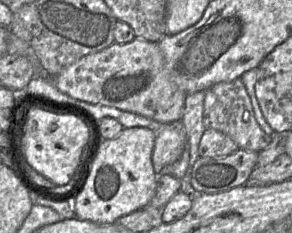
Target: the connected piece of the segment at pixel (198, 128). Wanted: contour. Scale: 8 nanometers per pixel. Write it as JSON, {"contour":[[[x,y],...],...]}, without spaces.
{"contour":[[[197,91],[186,96],[181,123],[189,145],[189,165],[192,167],[199,157],[199,145],[204,131],[203,105],[205,91]]]}

